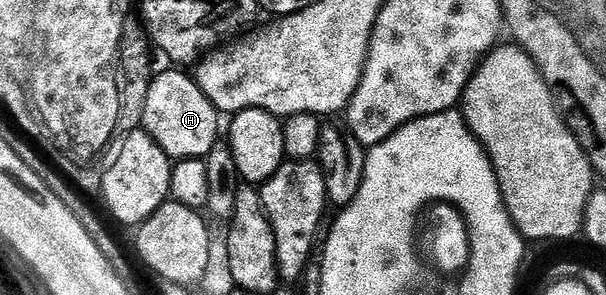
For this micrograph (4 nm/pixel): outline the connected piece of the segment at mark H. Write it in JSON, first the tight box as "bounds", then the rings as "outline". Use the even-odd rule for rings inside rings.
{"bounds":[143,70,221,159],"outline":[[[183,70],[164,71],[155,76],[149,85],[149,91],[144,93],[143,130],[147,131],[156,144],[168,154],[169,159],[204,159],[210,149],[221,138],[221,112],[208,98],[206,93],[196,83],[191,74],[183,75]]]}

